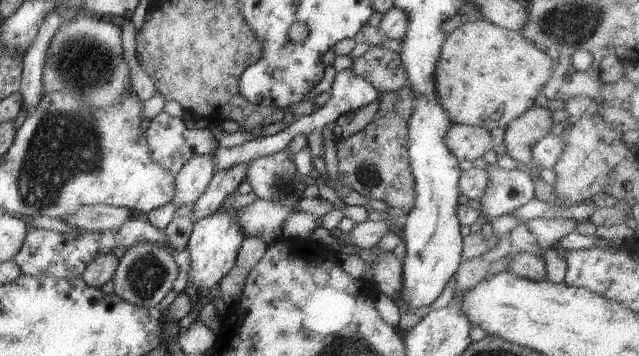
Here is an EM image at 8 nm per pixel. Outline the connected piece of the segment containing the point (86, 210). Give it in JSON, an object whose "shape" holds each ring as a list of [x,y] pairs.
{"shape":[[[112,205],[83,206],[73,216],[63,218],[62,222],[75,226],[81,231],[103,232],[121,228],[127,220],[131,220],[131,210]]]}

